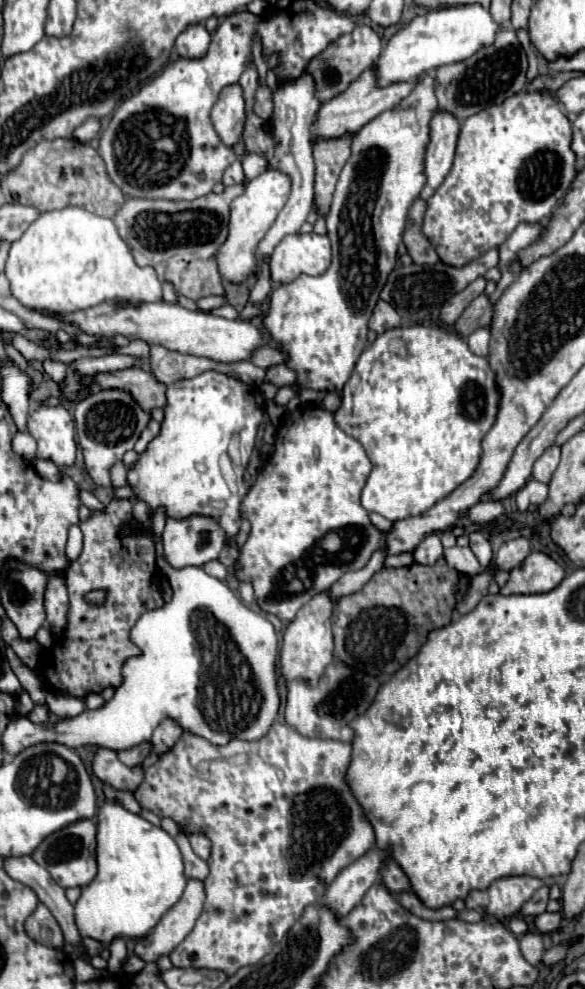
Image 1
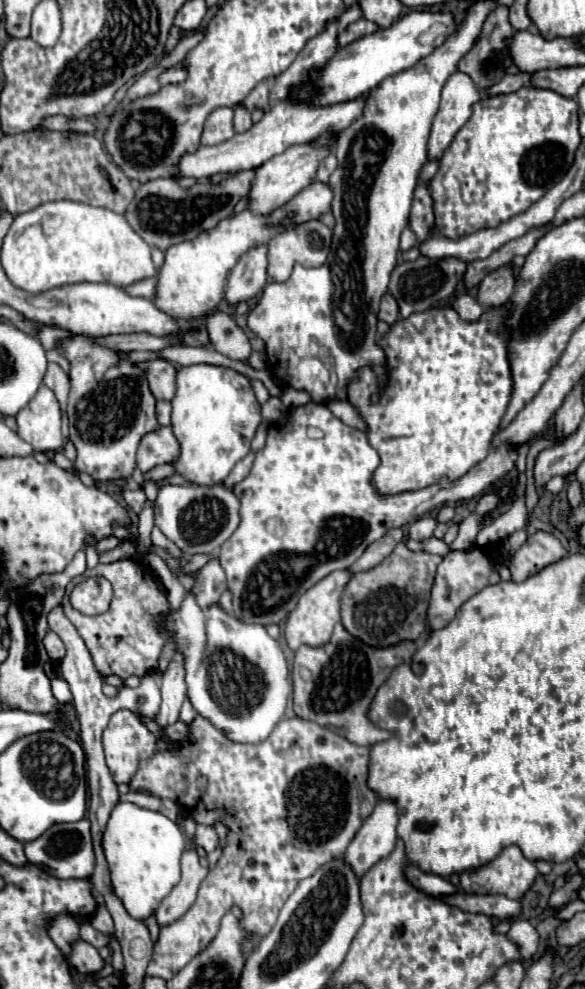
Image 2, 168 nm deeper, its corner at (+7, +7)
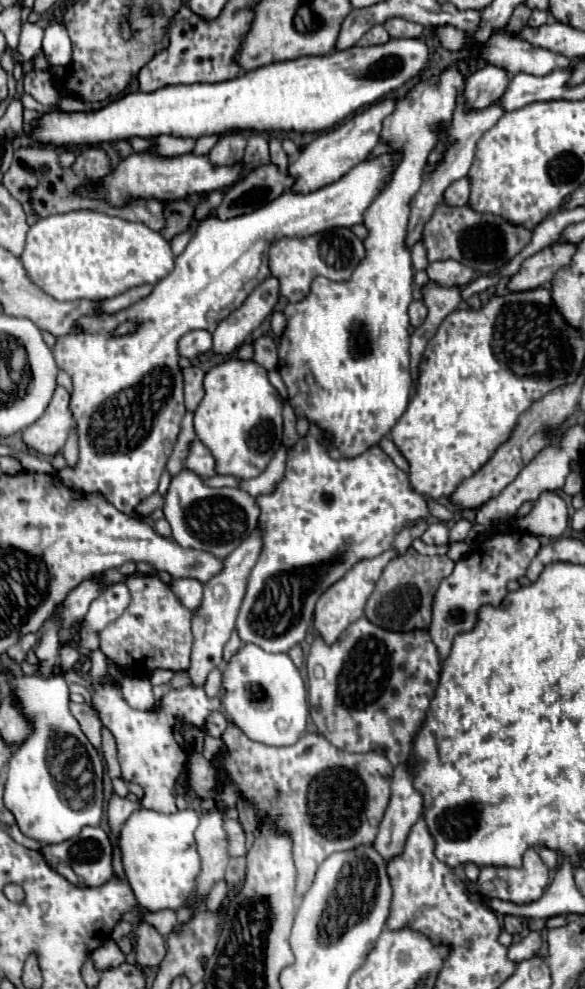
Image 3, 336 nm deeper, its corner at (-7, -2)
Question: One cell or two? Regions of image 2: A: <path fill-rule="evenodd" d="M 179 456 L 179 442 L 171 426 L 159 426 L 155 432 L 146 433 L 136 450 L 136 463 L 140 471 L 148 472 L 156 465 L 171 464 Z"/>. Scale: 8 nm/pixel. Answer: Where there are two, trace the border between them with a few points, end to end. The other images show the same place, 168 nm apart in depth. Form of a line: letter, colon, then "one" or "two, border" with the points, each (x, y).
A: one

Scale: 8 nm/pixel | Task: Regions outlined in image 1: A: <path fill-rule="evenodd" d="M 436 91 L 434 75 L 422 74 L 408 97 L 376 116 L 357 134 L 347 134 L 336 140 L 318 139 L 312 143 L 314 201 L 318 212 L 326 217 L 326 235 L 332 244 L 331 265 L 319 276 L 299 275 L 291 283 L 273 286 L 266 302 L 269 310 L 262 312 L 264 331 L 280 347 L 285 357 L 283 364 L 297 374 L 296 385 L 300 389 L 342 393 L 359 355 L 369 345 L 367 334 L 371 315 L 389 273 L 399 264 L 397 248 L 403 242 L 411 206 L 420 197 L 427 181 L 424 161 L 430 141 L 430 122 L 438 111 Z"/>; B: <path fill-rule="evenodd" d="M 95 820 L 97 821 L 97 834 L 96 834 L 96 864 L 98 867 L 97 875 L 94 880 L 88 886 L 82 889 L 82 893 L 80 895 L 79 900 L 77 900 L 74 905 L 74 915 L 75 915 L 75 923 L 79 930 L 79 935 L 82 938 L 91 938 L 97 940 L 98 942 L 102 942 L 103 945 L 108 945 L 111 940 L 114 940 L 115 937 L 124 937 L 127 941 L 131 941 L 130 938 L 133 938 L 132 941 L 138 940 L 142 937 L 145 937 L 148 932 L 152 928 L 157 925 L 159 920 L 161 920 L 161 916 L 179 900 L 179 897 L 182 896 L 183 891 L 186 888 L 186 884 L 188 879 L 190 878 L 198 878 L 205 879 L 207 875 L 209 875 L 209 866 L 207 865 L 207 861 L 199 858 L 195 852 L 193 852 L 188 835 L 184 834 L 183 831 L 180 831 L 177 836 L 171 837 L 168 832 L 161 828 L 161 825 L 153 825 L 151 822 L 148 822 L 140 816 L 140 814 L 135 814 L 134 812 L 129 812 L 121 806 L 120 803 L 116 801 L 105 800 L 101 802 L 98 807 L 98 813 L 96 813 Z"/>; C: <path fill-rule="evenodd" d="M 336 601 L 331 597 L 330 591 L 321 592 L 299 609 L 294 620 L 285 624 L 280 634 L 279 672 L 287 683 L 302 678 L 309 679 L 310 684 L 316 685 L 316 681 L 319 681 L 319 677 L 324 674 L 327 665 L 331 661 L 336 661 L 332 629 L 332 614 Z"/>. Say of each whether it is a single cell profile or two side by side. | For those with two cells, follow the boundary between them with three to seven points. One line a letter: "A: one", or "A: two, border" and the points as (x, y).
A: two, border (352, 135), (350, 154), (340, 169), (332, 192), (328, 212), (324, 215)
B: two, border (174, 837), (173, 839), (178, 845), (182, 857), (183, 872), (187, 879)
C: one

